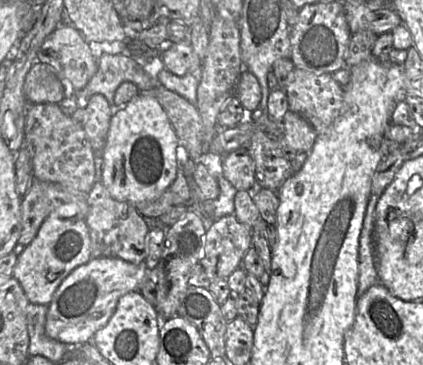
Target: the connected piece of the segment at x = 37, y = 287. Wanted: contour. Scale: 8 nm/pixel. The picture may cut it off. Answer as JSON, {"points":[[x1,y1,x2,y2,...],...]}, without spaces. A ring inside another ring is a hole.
{"points":[[74,204,54,210,41,224,35,238,17,258,12,275,19,282,30,303,49,305,62,281,78,266,91,258,90,237,83,219,74,218,78,208]]}

